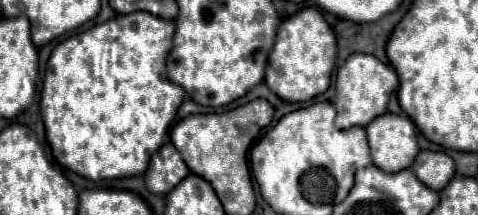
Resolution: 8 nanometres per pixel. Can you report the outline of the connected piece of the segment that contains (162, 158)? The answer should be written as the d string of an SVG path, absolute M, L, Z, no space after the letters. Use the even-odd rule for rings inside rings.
M170 142L152 154L150 166L144 174L146 188L154 194L168 194L184 176L188 176L188 166Z

